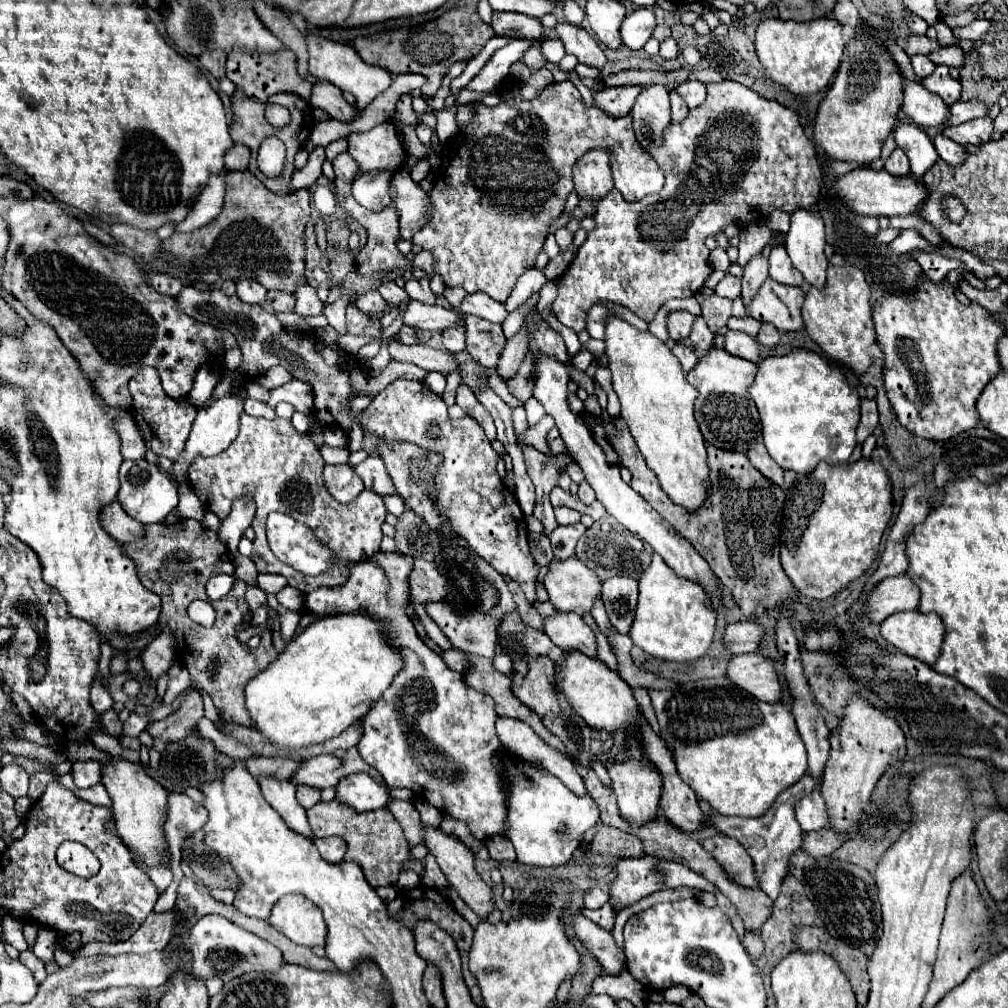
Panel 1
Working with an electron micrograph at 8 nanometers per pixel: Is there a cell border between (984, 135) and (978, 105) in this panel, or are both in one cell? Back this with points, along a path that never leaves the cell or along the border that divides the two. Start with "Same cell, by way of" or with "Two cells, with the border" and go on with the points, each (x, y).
Two cells, with the border (942, 130), (950, 126), (959, 126), (964, 122), (969, 122), (970, 120), (975, 120), (976, 118), (987, 116)

